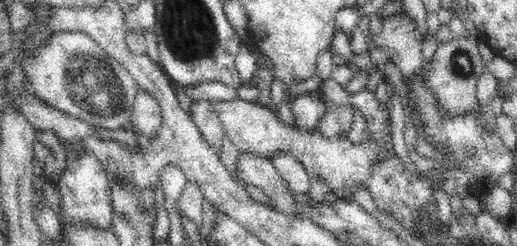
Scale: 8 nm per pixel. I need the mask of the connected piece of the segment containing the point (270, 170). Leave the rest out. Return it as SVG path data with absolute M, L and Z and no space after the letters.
M240 153L236 158L236 183L254 186L263 190L276 201L278 210L287 215L295 209L294 194L286 182L282 181L279 171L272 161L248 153Z

